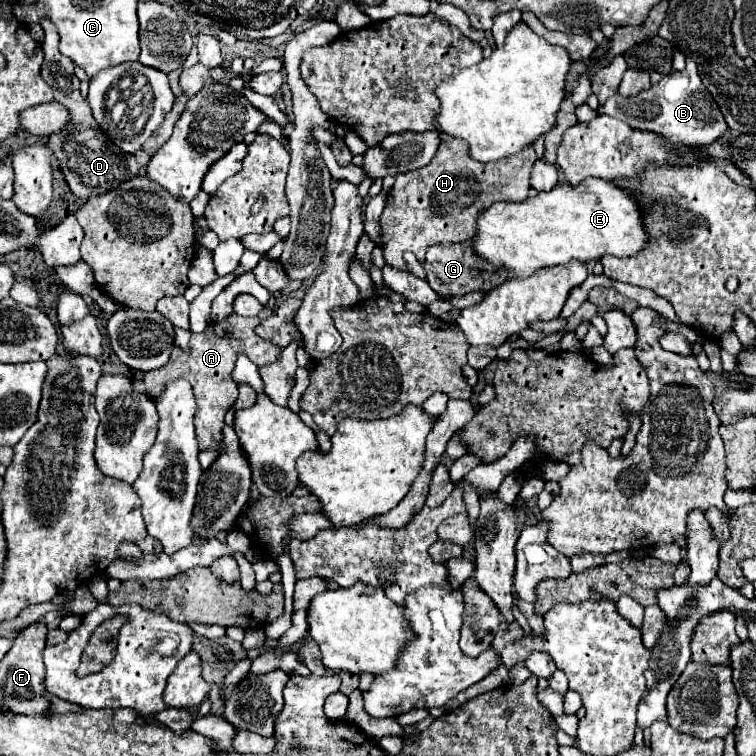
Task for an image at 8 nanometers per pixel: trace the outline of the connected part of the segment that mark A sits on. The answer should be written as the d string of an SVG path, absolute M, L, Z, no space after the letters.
M231 313L223 321L209 323L207 329L199 335L191 335L191 351L183 351L181 347L173 345L171 359L161 369L155 369L151 373L145 373L145 391L149 397L159 397L165 383L173 379L187 379L193 387L195 399L197 399L197 413L195 413L195 433L199 441L199 449L223 449L223 427L225 427L225 413L233 407L233 403L239 397L239 387L231 379L231 371L235 367L235 359L243 353L247 355L257 367L265 367L271 363L277 363L281 357L281 347L261 339L255 333L255 327L261 323L259 317L241 317L237 313Z

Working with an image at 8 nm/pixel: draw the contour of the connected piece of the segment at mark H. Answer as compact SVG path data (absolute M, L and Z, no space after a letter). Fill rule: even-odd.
M445 137L433 161L421 169L397 173L395 185L387 195L387 205L379 219L381 249L385 263L397 271L409 271L403 259L405 249L425 263L425 247L433 244L461 243L477 237L477 219L497 201L521 203L527 199L529 173L537 155L525 147L525 155L509 155L499 161L481 163L469 155L469 145L459 137Z

